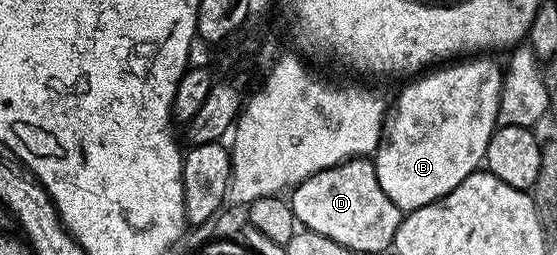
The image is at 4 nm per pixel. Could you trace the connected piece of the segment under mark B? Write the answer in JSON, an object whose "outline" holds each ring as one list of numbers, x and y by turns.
{"outline":[[469,56,464,60,453,60,448,64,441,64,436,68,426,69,424,72,416,75,412,80,406,81,404,83,406,86,398,92,397,99,391,102,391,105,388,107,381,131,381,143,377,146,377,152,372,155,371,161,375,172,379,176,379,188,383,188,383,192,387,192,387,196,401,211,418,210,435,200,439,200,443,196,447,196,447,192,451,192,459,184,463,184,463,180,467,180,467,176,478,173,479,167,484,163,487,144,491,140,493,131,498,127,497,113,501,104,500,92,503,77,502,67,497,67,489,58,492,57]]}

